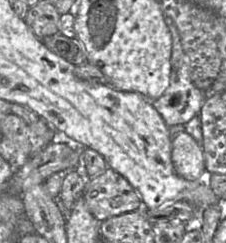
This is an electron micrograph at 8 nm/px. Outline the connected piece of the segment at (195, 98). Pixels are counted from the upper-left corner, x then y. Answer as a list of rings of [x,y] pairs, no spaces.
[[[165,17],[165,22],[172,42],[170,84],[161,97],[152,101],[152,105],[171,127],[185,125],[199,115],[206,94],[191,81],[186,55],[173,20]]]

